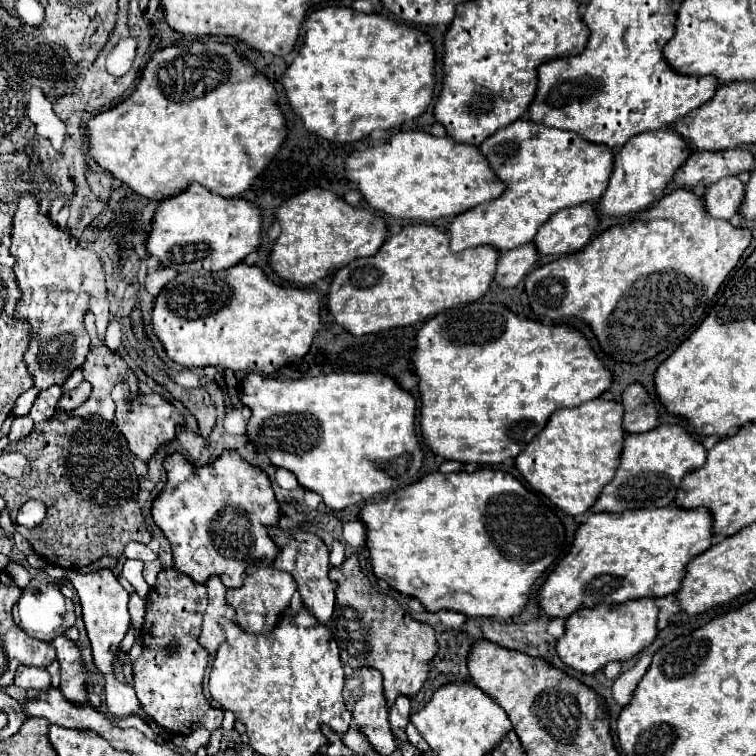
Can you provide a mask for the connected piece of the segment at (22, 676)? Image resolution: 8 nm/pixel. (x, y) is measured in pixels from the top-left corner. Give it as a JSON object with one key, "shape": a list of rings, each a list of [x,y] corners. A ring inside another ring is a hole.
{"shape":[[[21,666],[15,674],[15,686],[23,690],[51,690],[51,674],[43,666]]]}

